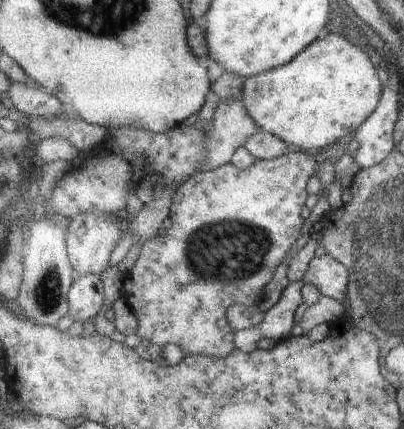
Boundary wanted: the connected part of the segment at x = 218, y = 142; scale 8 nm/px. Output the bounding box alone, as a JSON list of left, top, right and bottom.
[200,99,261,171]

